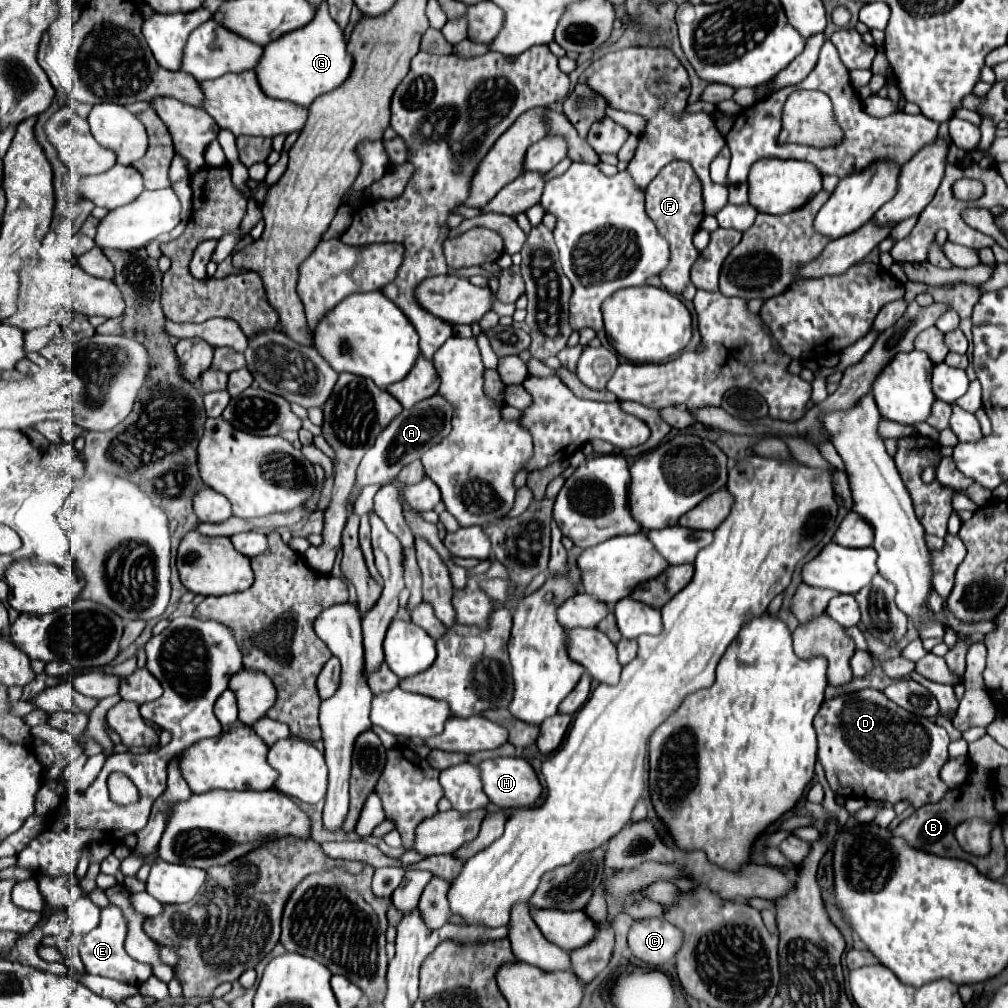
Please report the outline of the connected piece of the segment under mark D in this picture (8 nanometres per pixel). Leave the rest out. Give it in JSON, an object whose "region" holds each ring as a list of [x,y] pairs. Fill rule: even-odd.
{"region":[[[862,689],[858,693],[840,695],[830,701],[824,701],[816,719],[814,719],[816,735],[818,735],[818,759],[826,771],[826,779],[836,795],[844,797],[866,797],[884,803],[900,803],[906,801],[914,809],[940,801],[948,793],[948,785],[940,779],[940,767],[948,761],[948,733],[944,727],[908,713],[894,705],[884,693],[876,689]]]}

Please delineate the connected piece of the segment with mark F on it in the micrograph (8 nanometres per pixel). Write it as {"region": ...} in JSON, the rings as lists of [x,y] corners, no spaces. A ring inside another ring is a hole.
{"region":[[[672,161],[670,165],[662,167],[662,171],[646,187],[646,213],[654,221],[658,233],[670,245],[670,261],[658,277],[660,277],[662,285],[666,287],[666,291],[670,291],[674,295],[682,295],[682,291],[690,283],[690,267],[694,265],[694,261],[700,255],[700,251],[692,245],[692,237],[700,229],[700,223],[704,219],[702,185],[700,185],[694,169],[690,169],[690,163]]]}

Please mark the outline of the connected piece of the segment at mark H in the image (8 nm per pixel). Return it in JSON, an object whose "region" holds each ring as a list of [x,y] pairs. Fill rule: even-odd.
{"region":[[[496,757],[486,759],[480,765],[480,777],[484,793],[500,809],[532,807],[540,795],[542,785],[532,765],[522,757]]]}

